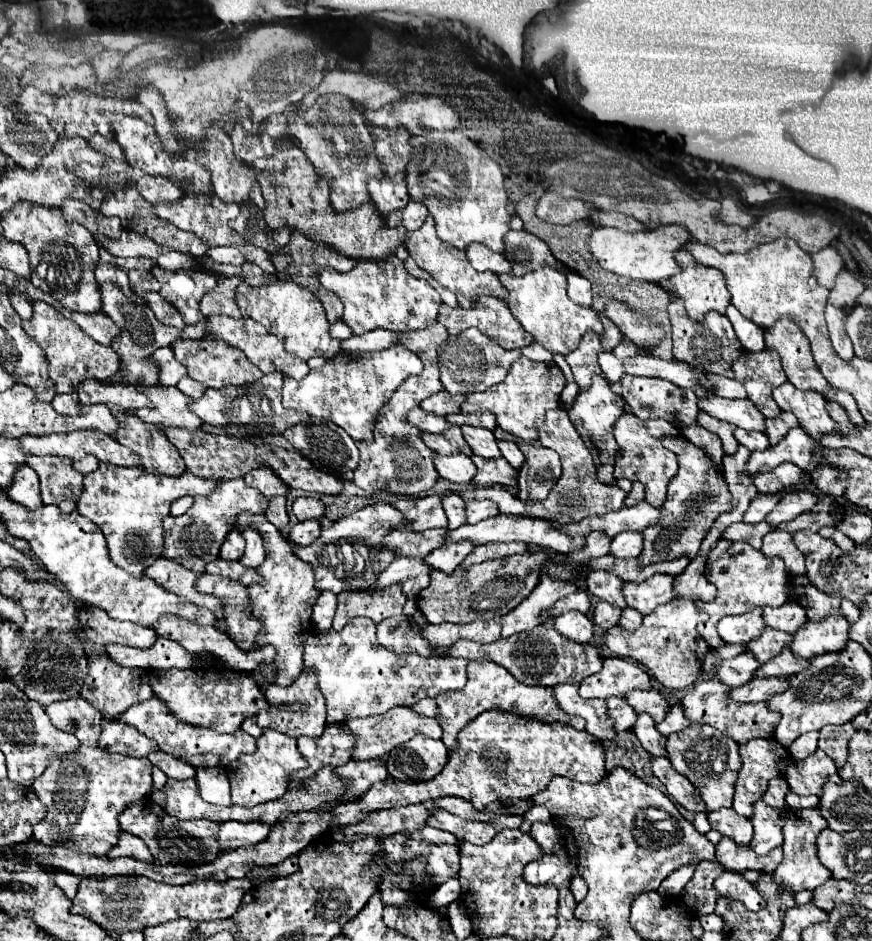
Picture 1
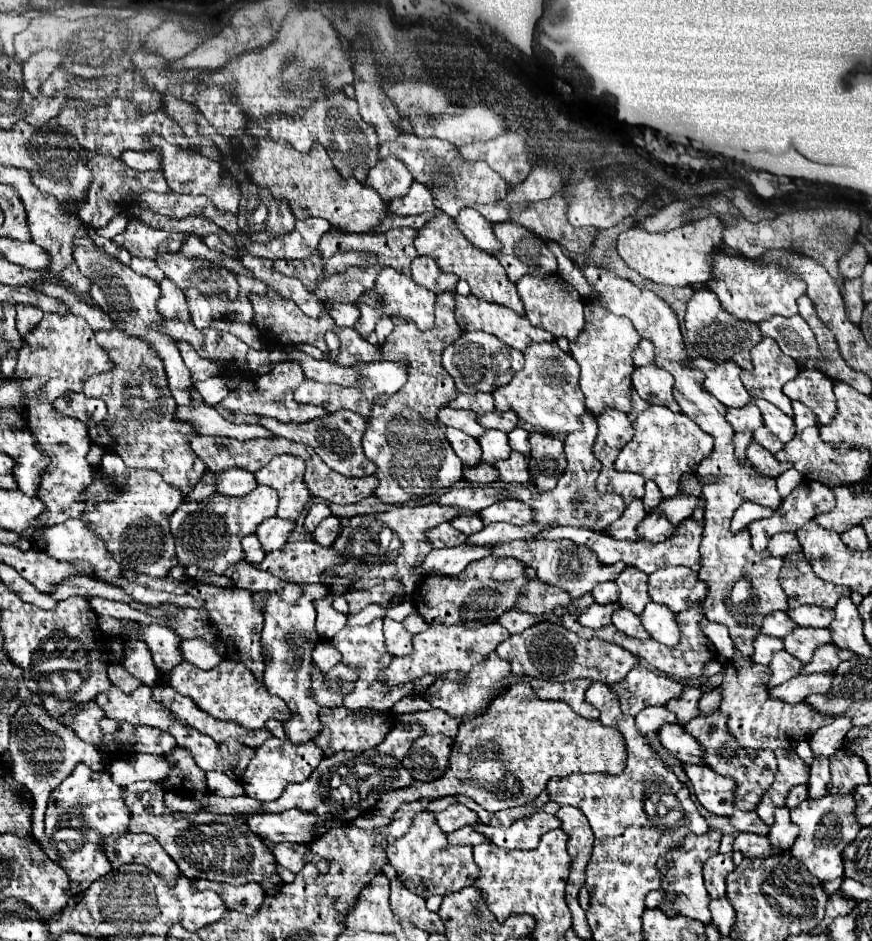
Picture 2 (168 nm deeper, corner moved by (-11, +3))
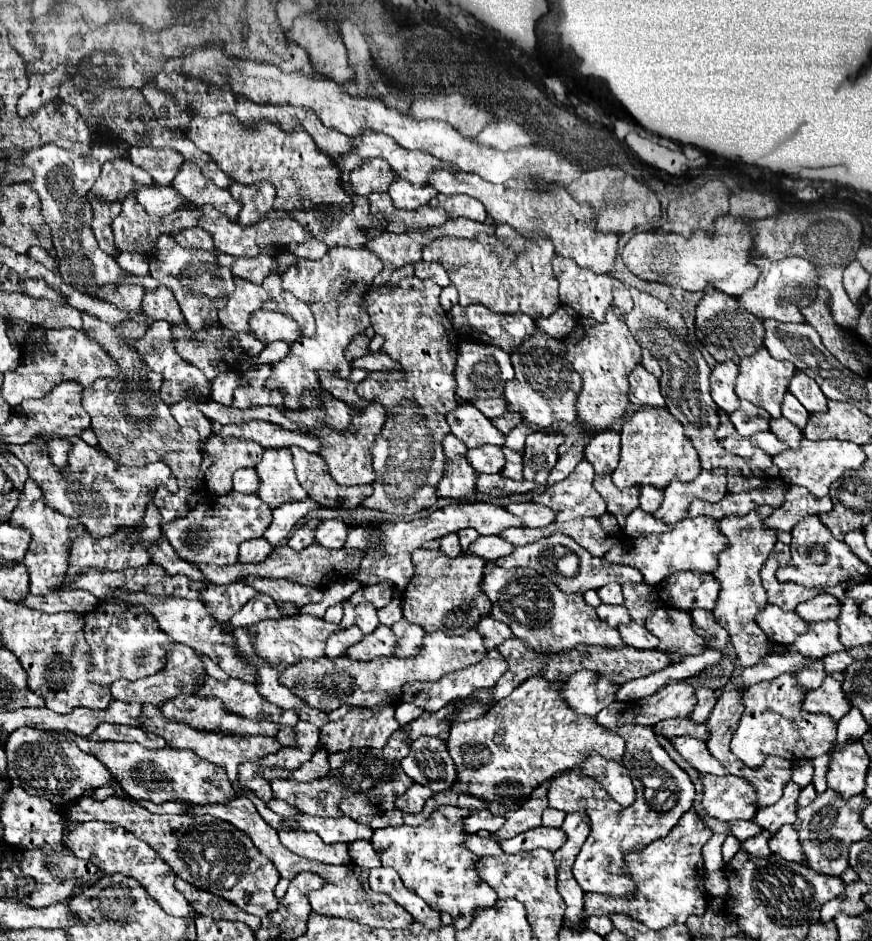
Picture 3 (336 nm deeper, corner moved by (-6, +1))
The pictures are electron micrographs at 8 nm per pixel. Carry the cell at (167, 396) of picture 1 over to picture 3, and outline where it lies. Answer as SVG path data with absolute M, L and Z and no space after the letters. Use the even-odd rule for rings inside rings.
M251 421L243 425L217 427L215 433L221 437L235 435L235 437L251 439L251 441L257 441L261 447L279 449L279 447L295 445L309 453L319 453L319 441L315 441L313 435L303 433L303 431L289 431L289 429L283 429L281 425L271 425L271 421Z

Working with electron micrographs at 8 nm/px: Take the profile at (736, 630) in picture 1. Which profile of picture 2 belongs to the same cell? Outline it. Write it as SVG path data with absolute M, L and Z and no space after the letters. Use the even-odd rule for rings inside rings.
M772 611L772 613L768 613L768 615L764 617L764 623L762 623L762 627L760 627L760 633L782 639L782 637L786 637L794 627L796 627L796 623L792 623L784 611Z

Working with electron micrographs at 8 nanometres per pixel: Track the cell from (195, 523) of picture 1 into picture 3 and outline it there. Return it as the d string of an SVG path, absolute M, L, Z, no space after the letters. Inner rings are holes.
M227 493L227 499L217 497L209 505L197 505L187 517L175 519L163 527L165 537L189 563L213 563L213 565L235 565L239 559L239 545L249 539L263 537L271 525L271 507L265 505L257 495ZM209 535L209 537L205 537Z

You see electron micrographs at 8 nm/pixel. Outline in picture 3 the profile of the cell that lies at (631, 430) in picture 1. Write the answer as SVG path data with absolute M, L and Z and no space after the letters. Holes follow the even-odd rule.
M643 407L633 413L621 427L621 459L613 471L613 483L619 489L633 485L653 485L665 489L669 481L693 481L701 471L699 455L691 441L685 437L683 425L667 411L659 407Z

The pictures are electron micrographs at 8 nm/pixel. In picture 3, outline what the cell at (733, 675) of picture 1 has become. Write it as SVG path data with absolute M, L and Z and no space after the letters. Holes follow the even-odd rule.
M819 659L819 661L809 661L805 665L805 669L801 669L801 671L795 673L795 677L797 677L797 683L801 687L805 687L807 691L811 691L811 689L817 689L823 683L823 677L827 677L827 673L825 673L823 661Z

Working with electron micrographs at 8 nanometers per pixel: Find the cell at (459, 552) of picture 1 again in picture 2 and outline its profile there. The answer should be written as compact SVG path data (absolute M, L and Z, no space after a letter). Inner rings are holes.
M490 523L482 531L470 535L466 539L466 545L496 545L504 541L514 541L514 539L532 539L536 531L542 531L546 525L540 523L528 523L524 527L510 525L510 523Z

